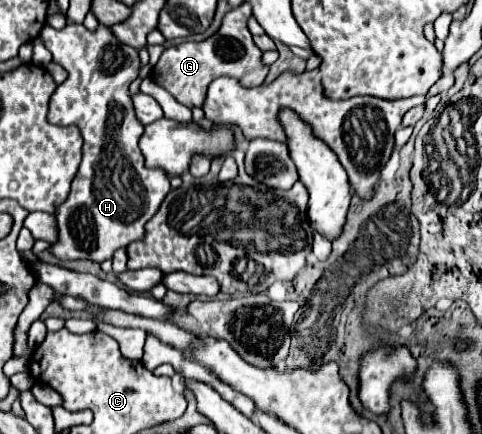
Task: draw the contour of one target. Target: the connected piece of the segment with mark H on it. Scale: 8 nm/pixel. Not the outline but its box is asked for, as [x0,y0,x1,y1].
[41,24,159,262]

